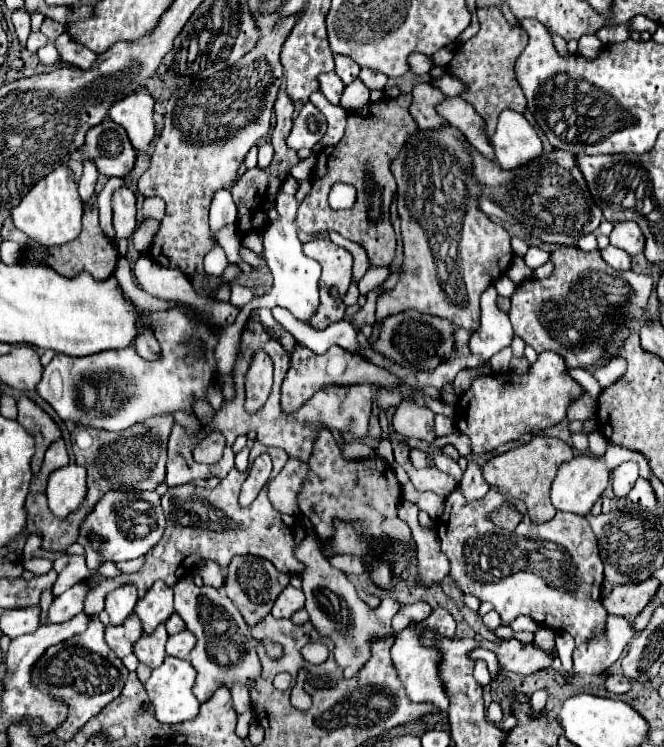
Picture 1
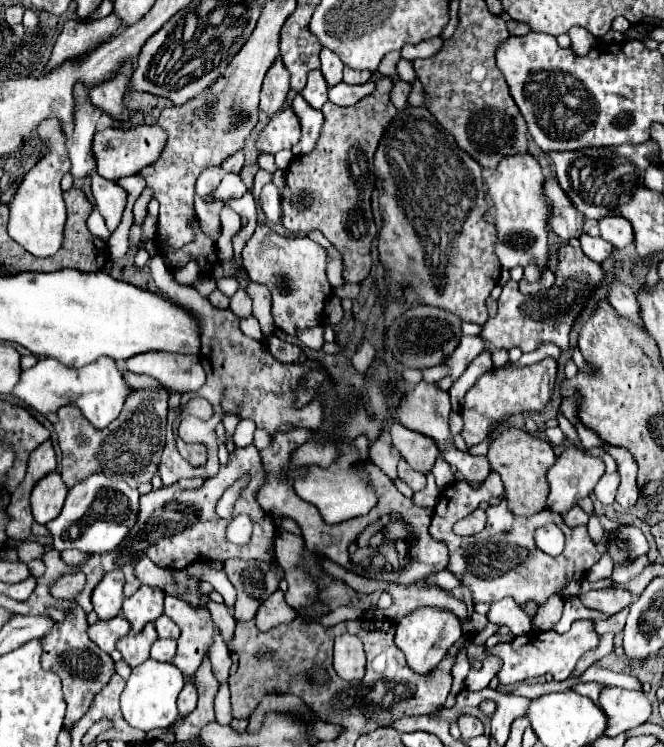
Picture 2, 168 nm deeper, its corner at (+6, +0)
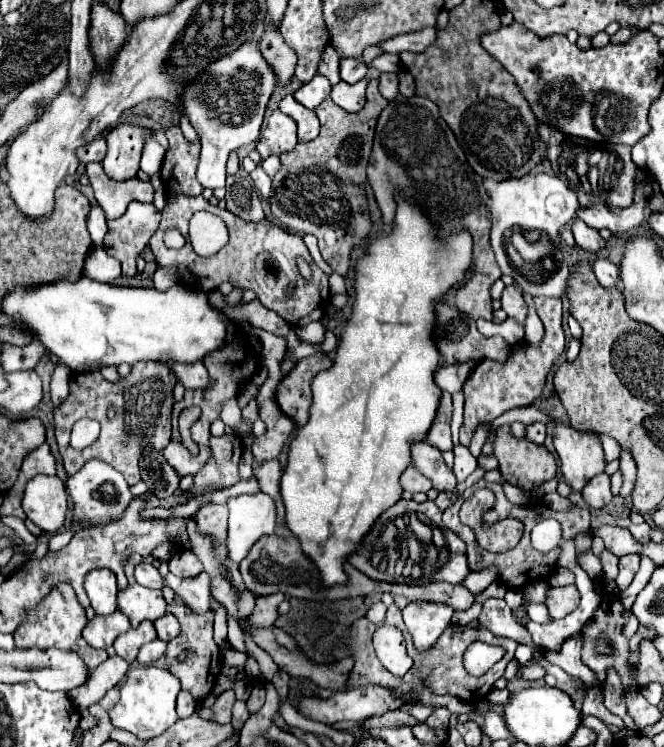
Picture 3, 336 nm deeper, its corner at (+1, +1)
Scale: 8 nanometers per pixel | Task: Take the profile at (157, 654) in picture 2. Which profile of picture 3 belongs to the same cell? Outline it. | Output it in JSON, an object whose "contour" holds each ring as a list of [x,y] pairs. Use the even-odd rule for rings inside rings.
{"contour":[[[155,639],[155,641],[151,641],[151,643],[145,643],[145,645],[139,649],[137,663],[141,663],[141,665],[151,665],[153,661],[157,661],[157,659],[163,657],[165,649],[167,649],[167,643],[165,643],[165,641],[159,641],[159,639]]]}

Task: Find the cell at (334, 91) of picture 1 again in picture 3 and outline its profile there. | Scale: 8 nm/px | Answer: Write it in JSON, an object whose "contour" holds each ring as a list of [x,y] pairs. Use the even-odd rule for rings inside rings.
{"contour":[[[315,75],[309,83],[301,85],[293,97],[305,105],[307,109],[315,109],[325,97],[329,97],[329,91],[331,91],[331,83],[323,77],[323,75]]]}

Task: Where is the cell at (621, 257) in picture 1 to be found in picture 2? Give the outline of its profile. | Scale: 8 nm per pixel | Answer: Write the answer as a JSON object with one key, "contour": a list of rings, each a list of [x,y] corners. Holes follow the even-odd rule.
{"contour":[[[582,234],[580,236],[580,248],[584,250],[584,254],[594,260],[594,262],[604,262],[610,254],[612,254],[612,246],[610,242],[602,240],[602,238],[592,238],[588,234]]]}

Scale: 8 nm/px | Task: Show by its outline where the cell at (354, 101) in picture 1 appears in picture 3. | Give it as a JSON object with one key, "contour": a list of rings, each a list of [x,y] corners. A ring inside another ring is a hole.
{"contour":[[[365,78],[353,85],[339,81],[331,89],[331,99],[345,111],[360,111],[365,104],[367,85],[368,80]]]}

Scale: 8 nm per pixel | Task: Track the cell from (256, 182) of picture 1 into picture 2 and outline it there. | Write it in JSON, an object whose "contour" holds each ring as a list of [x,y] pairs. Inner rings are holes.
{"contour":[[[278,56],[278,62],[274,62],[274,66],[266,74],[266,82],[260,92],[260,110],[266,112],[268,116],[274,116],[284,106],[288,90],[290,90],[288,74]]]}

